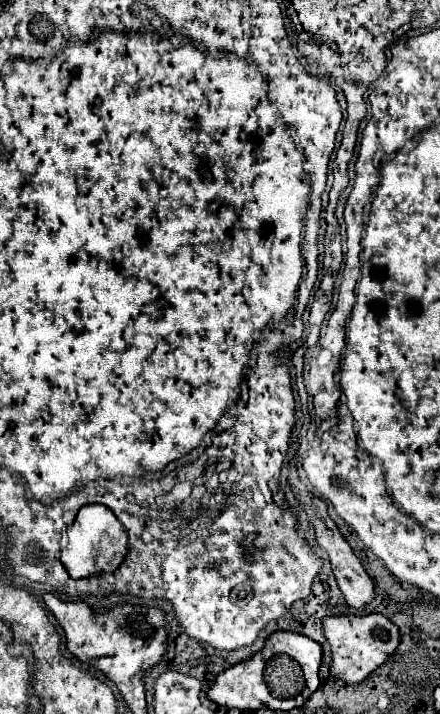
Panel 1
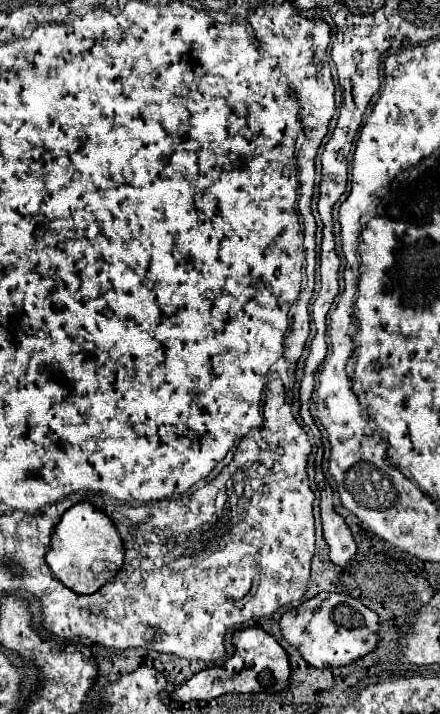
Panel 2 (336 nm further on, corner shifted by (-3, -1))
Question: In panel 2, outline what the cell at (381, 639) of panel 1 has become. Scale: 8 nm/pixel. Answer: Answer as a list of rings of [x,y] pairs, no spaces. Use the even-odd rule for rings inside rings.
[[[318,593],[282,615],[280,621],[284,639],[294,645],[308,665],[316,669],[350,665],[378,647],[380,621],[378,615],[350,595]]]

